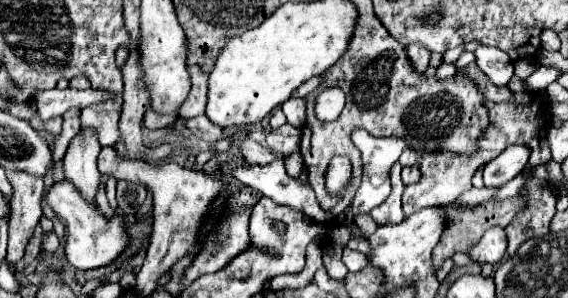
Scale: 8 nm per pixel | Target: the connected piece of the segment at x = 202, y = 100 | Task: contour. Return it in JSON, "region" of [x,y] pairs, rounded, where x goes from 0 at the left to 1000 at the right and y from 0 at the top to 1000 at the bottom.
{"region":[[[342,218],[331,225],[331,245],[335,245],[338,299],[335,299],[327,339],[317,352],[313,386],[317,393],[349,393],[349,386],[359,386],[359,366],[363,366],[363,265],[366,265],[366,252],[356,252],[356,232],[342,225]]]}

